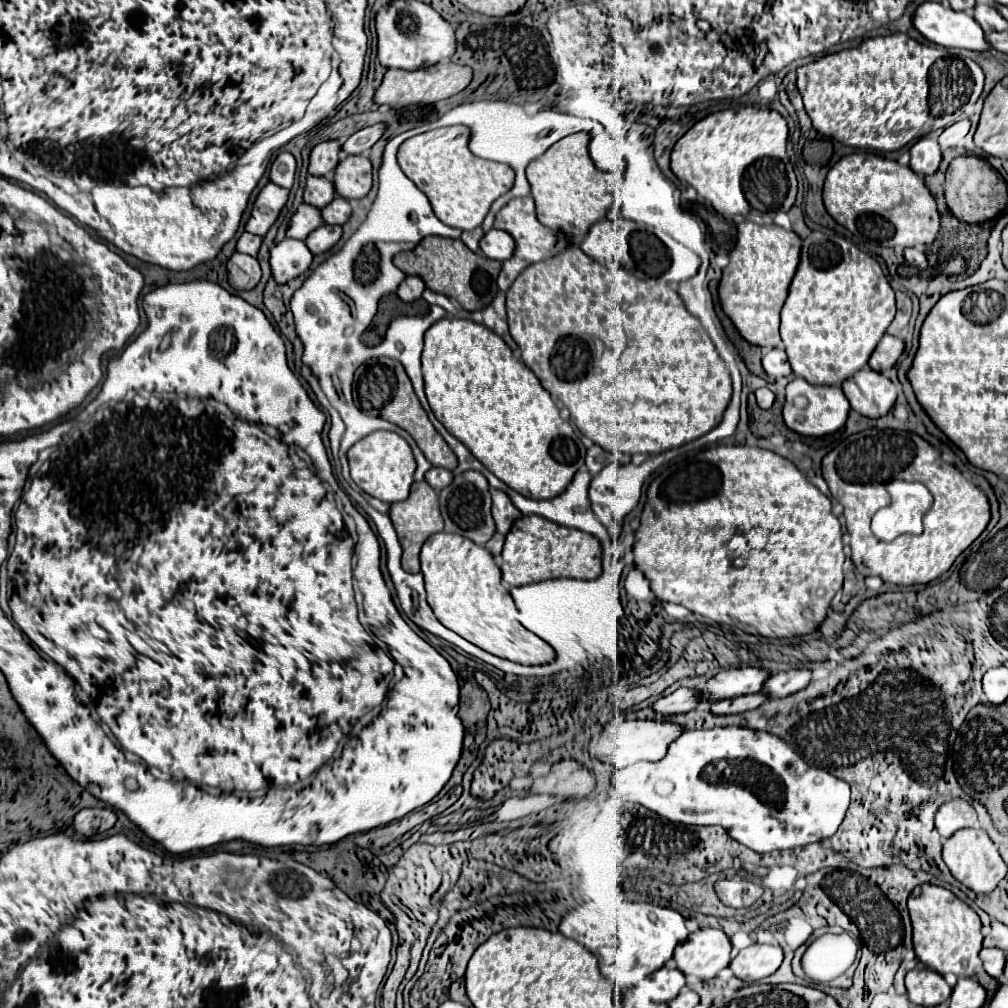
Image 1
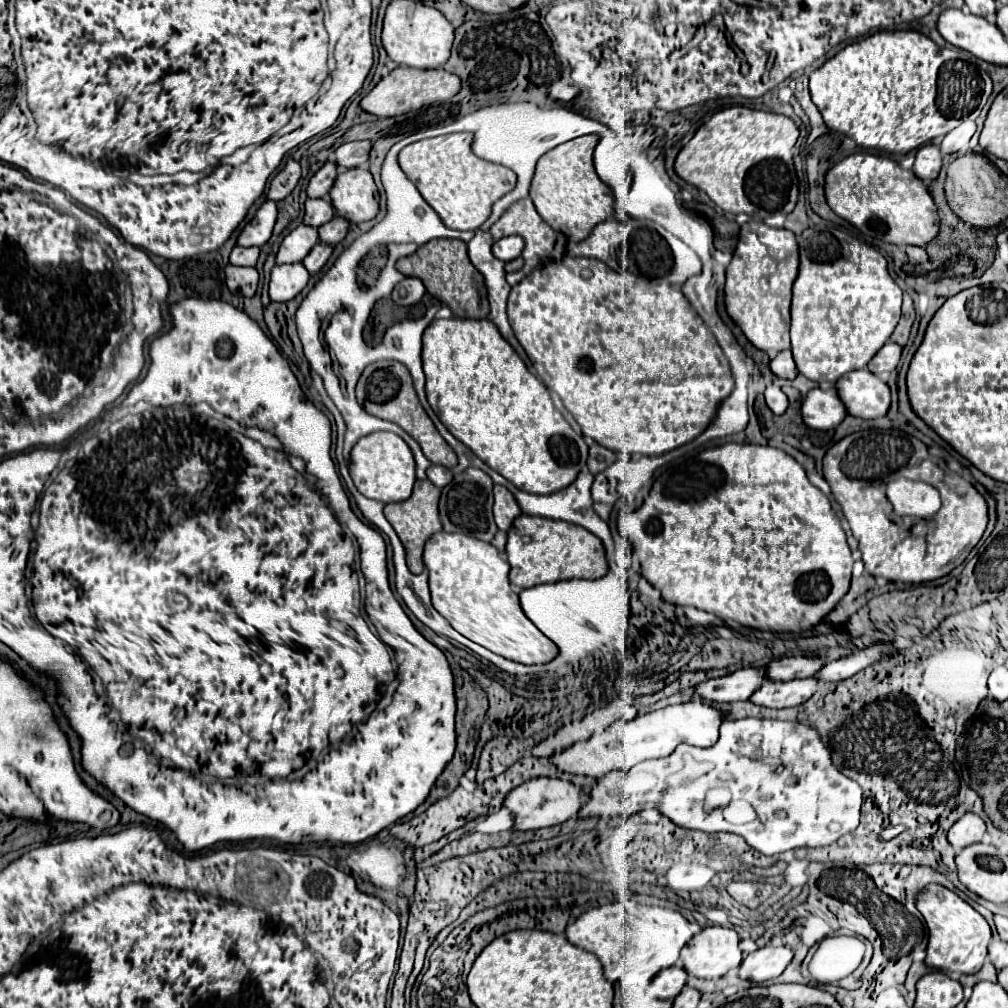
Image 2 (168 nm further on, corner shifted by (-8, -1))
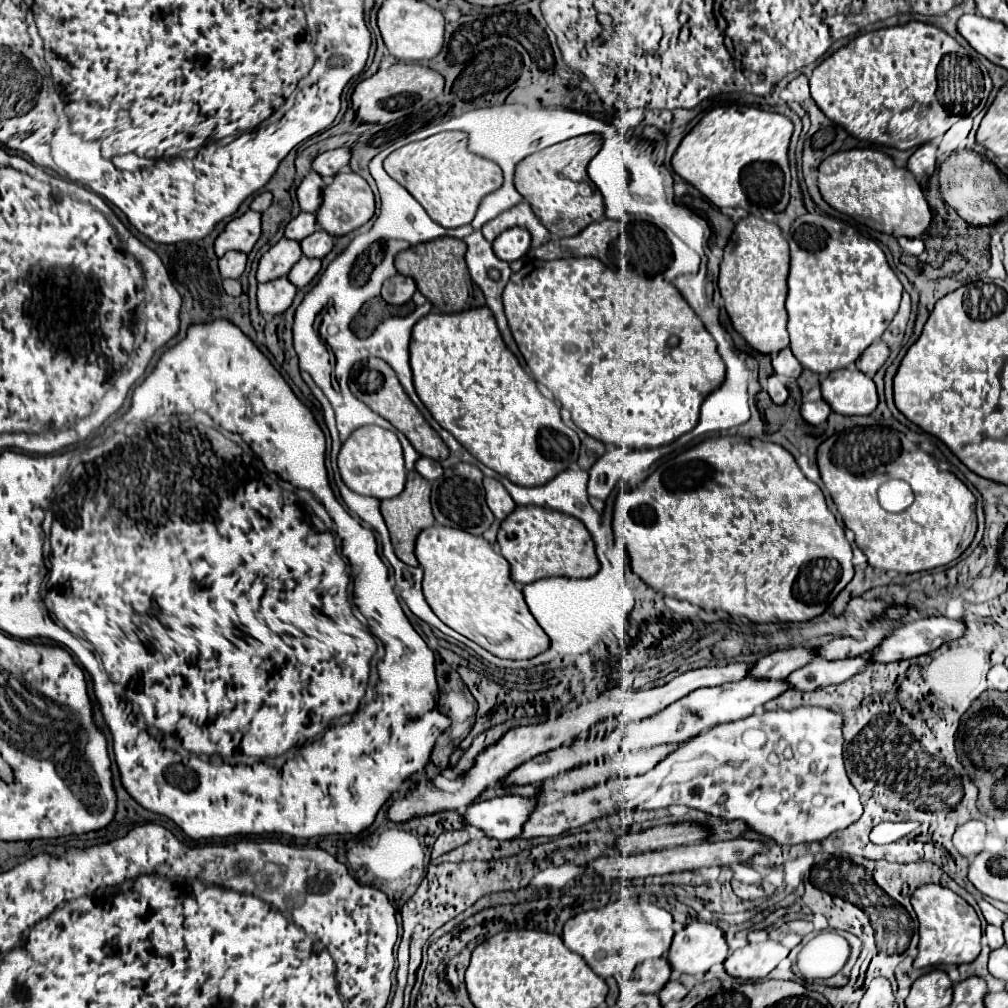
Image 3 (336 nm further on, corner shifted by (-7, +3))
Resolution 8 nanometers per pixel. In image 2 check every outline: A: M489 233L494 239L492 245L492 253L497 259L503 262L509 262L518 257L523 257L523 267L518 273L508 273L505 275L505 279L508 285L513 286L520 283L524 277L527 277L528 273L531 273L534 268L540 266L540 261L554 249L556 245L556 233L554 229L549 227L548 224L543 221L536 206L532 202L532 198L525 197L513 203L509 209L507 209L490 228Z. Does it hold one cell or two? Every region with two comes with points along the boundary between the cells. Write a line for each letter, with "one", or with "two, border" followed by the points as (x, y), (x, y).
A: two, border (495, 242), (502, 236), (518, 235), (524, 241), (521, 255)

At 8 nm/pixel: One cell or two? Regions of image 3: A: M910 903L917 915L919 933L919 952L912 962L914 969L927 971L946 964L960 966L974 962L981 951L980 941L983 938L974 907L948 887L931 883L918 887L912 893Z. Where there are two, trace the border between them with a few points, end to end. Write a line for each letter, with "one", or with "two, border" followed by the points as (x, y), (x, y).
A: one

